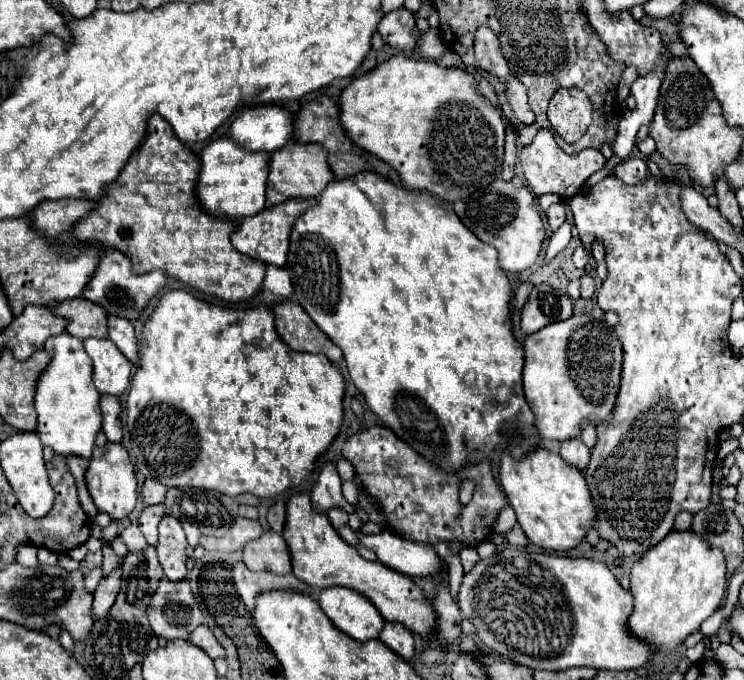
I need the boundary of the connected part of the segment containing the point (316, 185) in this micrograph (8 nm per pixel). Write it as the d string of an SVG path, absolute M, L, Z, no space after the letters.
M291 141L279 151L271 153L271 171L269 171L267 187L287 195L289 199L319 197L333 179L335 179L333 171L329 169L329 163L327 163L327 151L321 149L321 145L317 143L307 145L307 143Z

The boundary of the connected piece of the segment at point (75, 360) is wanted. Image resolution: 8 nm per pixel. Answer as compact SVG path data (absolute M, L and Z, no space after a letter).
M61 333L51 337L45 343L45 351L53 355L49 367L43 377L37 381L35 393L35 411L37 411L37 435L43 445L51 447L55 455L75 455L83 459L91 459L95 437L101 431L101 409L99 409L99 391L93 385L93 369L89 355L83 349L83 341Z

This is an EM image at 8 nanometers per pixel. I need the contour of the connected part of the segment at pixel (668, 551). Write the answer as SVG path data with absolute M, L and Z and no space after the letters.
M675 531L669 533L661 543L657 543L649 553L645 553L639 561L635 561L631 569L631 593L635 597L635 611L629 617L629 631L653 647L665 645L671 653L679 649L687 635L699 629L699 625L717 611L725 597L727 575L725 575L725 557L721 549L711 547L693 531Z

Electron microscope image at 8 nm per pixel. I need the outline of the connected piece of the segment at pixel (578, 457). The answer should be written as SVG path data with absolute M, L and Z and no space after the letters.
M579 439L577 441L565 441L561 443L561 457L577 467L579 471L585 471L587 465L589 465L589 459L591 459L591 453L589 453L589 447L585 447Z

